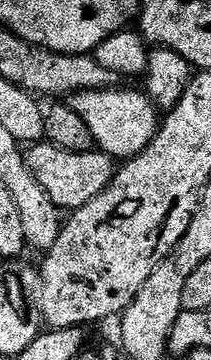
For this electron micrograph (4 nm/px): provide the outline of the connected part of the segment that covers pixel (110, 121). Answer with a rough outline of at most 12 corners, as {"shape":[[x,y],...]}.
{"shape":[[80,91],[69,106],[116,161],[154,141],[160,112],[139,91]]}

